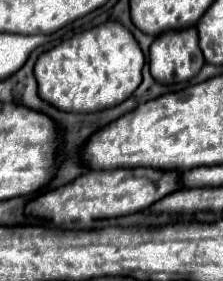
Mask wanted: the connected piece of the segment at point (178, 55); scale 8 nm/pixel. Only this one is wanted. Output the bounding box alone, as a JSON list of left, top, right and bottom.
[150,29,204,85]

